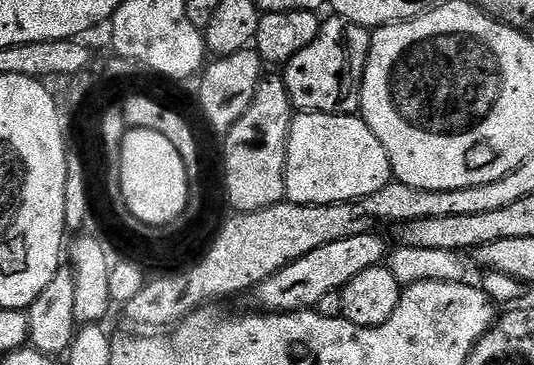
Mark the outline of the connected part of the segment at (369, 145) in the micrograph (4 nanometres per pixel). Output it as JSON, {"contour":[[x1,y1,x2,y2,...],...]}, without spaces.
{"contour":[[301,113,289,130,285,154,285,199,299,205,331,205,379,193,393,179,387,149,357,115]]}

